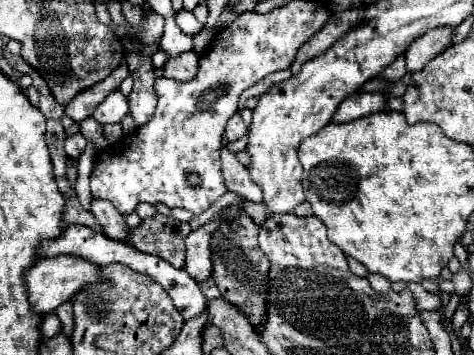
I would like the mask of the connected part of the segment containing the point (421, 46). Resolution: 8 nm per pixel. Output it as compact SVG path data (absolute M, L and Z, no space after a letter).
M439 26L437 30L429 30L421 38L417 38L409 46L409 50L405 52L405 56L407 56L407 70L409 72L421 70L433 56L437 56L445 48L449 48L453 32L455 32L453 26Z

